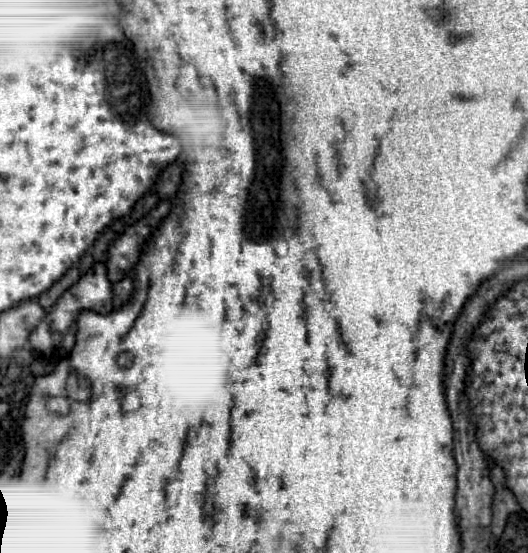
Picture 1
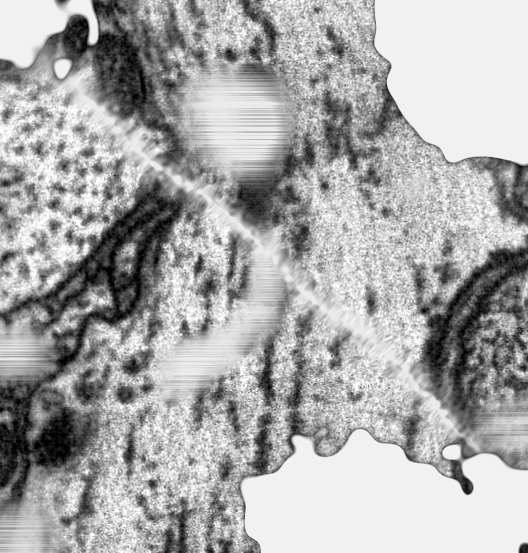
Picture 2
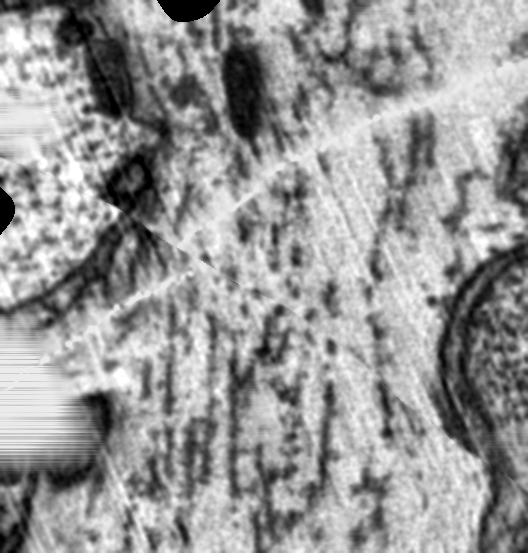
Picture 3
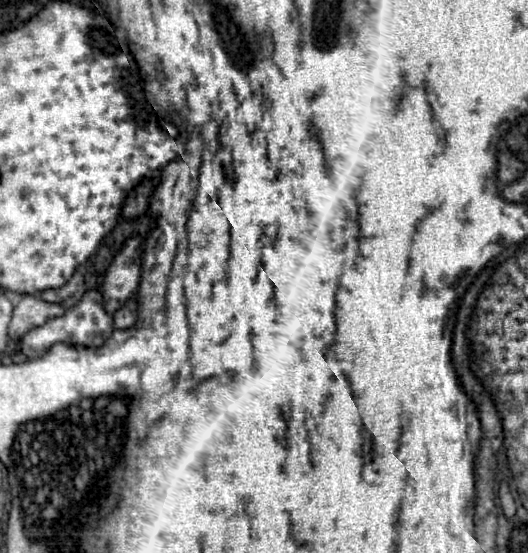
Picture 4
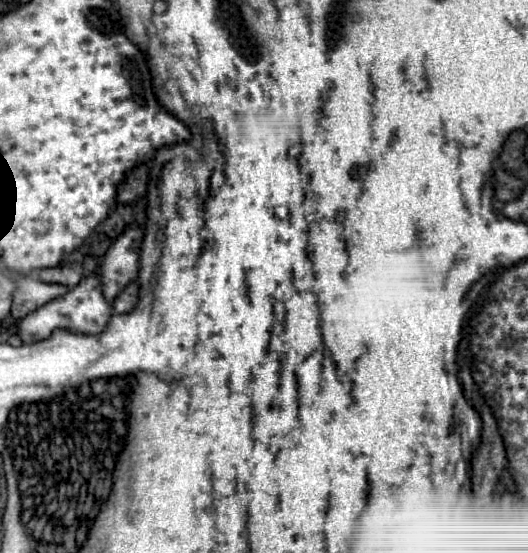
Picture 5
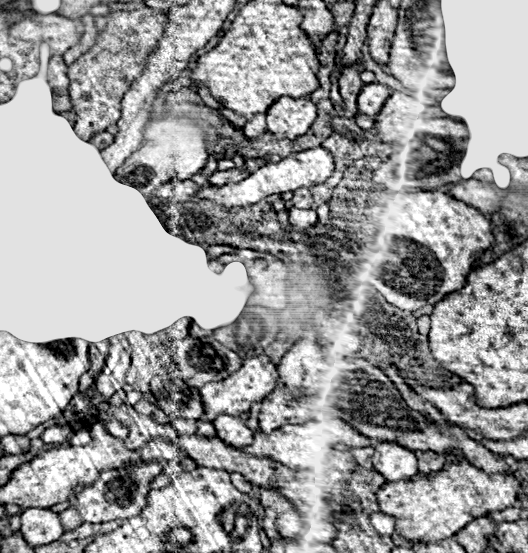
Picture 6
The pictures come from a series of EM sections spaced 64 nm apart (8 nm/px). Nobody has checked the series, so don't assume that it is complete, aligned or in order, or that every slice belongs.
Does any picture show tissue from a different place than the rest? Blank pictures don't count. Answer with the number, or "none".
6

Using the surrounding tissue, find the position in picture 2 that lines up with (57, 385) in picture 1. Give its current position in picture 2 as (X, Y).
(64, 391)

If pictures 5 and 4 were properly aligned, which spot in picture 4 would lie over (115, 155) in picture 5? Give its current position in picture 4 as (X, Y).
(117, 172)

